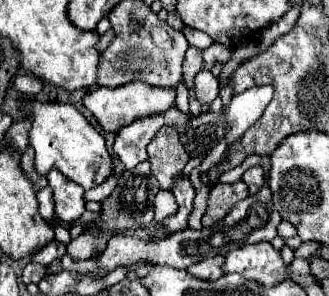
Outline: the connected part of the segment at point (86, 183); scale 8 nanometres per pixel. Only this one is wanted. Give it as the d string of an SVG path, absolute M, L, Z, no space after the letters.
M29 102L25 108L33 120L29 142L35 150L35 168L39 174L47 174L51 168L57 168L85 190L95 188L113 174L113 158L111 154L107 156L105 138L79 110L61 102Z

